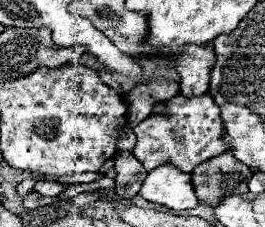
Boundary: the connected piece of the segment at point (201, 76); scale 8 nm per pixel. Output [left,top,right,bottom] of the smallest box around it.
[175,44,215,96]

